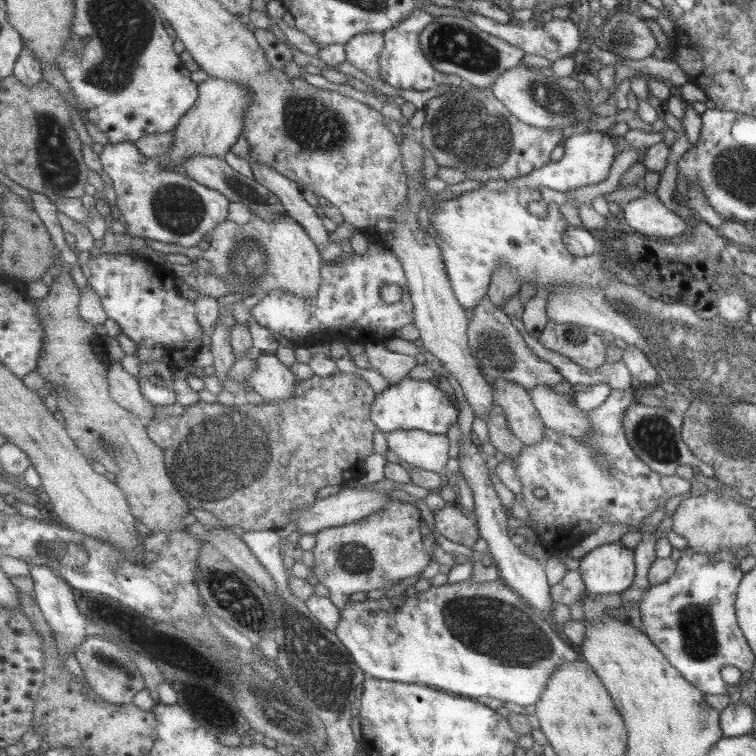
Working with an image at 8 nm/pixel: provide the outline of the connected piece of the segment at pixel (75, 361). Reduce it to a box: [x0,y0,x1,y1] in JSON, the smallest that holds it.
[35,269,193,532]

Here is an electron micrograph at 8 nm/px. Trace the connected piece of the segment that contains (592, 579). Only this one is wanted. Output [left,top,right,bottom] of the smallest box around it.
[578,541,634,594]

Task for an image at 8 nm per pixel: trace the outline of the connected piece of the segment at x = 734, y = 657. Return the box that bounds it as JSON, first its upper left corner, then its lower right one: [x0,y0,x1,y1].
[639,546,755,695]

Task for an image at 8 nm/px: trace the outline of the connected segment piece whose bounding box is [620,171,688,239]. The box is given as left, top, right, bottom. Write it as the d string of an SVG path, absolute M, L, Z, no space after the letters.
M645 171L640 181L645 190L645 196L632 199L621 206L620 216L635 233L649 238L673 239L683 236L688 225L681 215L667 210L656 196L660 175Z

